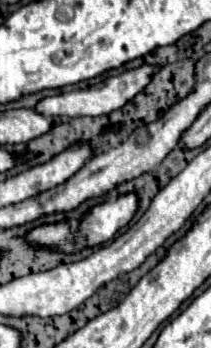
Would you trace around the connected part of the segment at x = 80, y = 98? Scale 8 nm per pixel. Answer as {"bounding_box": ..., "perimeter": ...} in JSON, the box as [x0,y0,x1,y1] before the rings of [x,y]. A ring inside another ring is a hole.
{"bounding_box":[35,65,159,117],"perimeter":[[[143,65],[139,69],[131,69],[131,71],[123,71],[115,77],[109,77],[105,79],[103,83],[99,85],[91,85],[87,89],[77,89],[77,91],[69,91],[69,93],[59,93],[59,95],[53,95],[53,97],[43,97],[37,105],[35,105],[35,111],[39,111],[41,115],[45,117],[83,117],[83,115],[91,115],[91,117],[97,117],[97,115],[107,115],[115,109],[121,109],[127,101],[131,101],[151,79],[151,75],[157,71],[159,67],[151,67],[151,65]]]}

